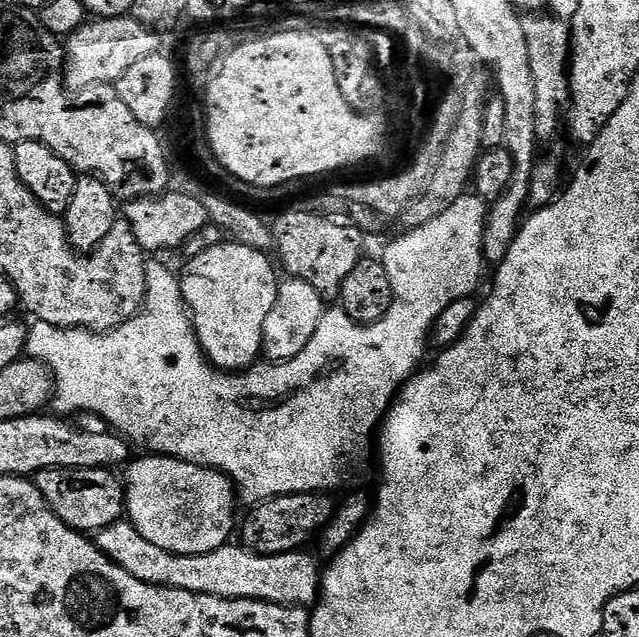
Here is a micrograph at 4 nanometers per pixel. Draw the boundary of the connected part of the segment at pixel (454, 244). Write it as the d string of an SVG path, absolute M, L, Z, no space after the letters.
M466 195L455 199L455 203L451 203L451 207L447 207L447 211L443 211L443 215L435 215L435 219L431 219L427 223L420 225L418 229L410 229L402 232L402 237L397 238L391 242L385 249L385 257L383 256L383 264L387 275L391 279L393 284L393 302L391 307L387 311L387 315L383 315L383 319L379 319L374 325L359 325L356 321L352 321L345 310L340 307L329 307L326 308L324 315L321 317L319 327L315 327L315 335L311 335L311 343L307 343L307 347L303 347L303 351L299 351L299 355L295 359L290 361L282 361L280 363L262 363L254 364L252 367L244 371L222 371L214 369L209 364L209 358L205 356L205 352L201 350L201 344L197 338L197 332L193 330L193 319L189 315L189 309L185 306L185 300L183 299L183 291L181 290L181 283L176 272L172 273L165 265L160 265L157 259L150 260L145 266L145 303L140 313L136 313L134 317L127 323L120 325L118 329L112 329L109 333L92 333L90 329L60 329L55 327L51 323L43 323L42 321L34 320L32 324L28 326L29 337L25 341L25 353L28 354L32 360L45 366L46 370L51 374L51 406L53 405L52 412L57 415L69 415L65 413L73 413L72 415L84 415L87 413L94 413L96 417L102 417L103 420L108 423L110 430L116 431L120 436L128 439L134 446L142 445L142 450L148 451L153 455L160 455L162 457L178 457L181 461L187 463L195 463L196 465L202 465L208 469L217 469L220 473L230 477L233 480L236 492L239 494L242 502L249 501L248 503L260 503L263 501L269 501L273 497L282 497L283 495L291 495L292 493L319 493L322 491L334 491L333 489L345 488L345 491L353 491L358 487L364 486L364 481L369 477L369 464L373 461L373 432L378 432L379 426L382 424L383 418L389 411L389 406L393 404L396 396L400 393L401 388L405 385L406 381L413 376L414 373L418 372L422 368L423 362L421 360L425 357L425 347L430 344L430 333L432 331L433 324L443 313L447 310L449 304L454 303L457 299L463 299L464 297L472 297L477 293L477 284L481 281L481 265L483 266L483 239L485 238L485 219L487 216L487 205L486 202L482 201L480 197L476 195Z

